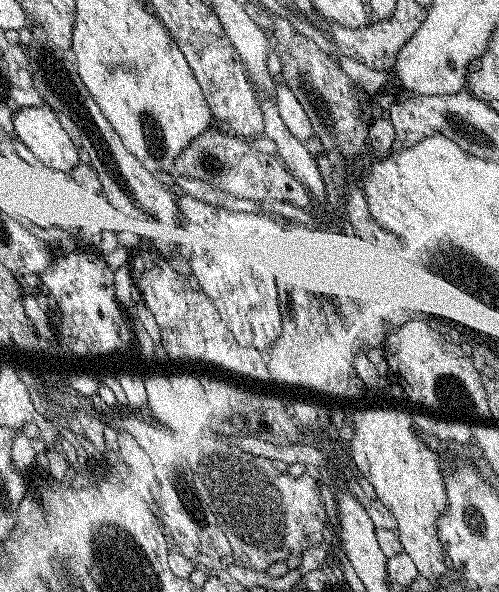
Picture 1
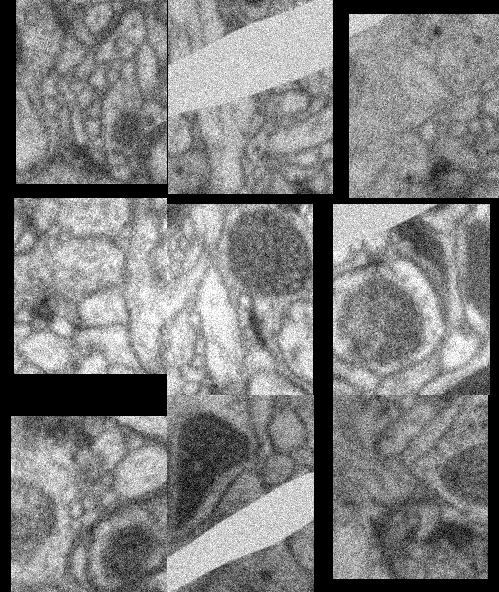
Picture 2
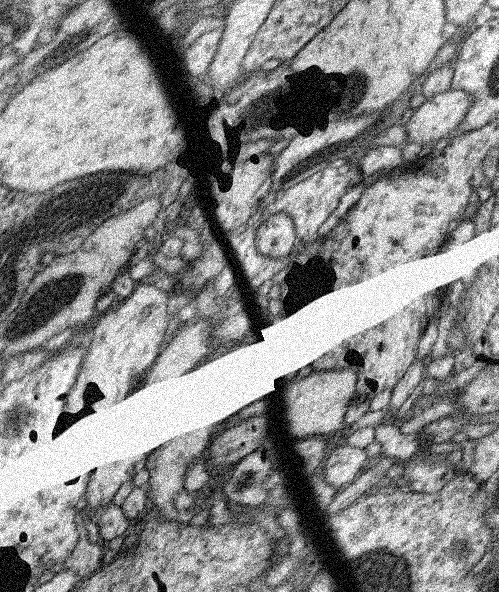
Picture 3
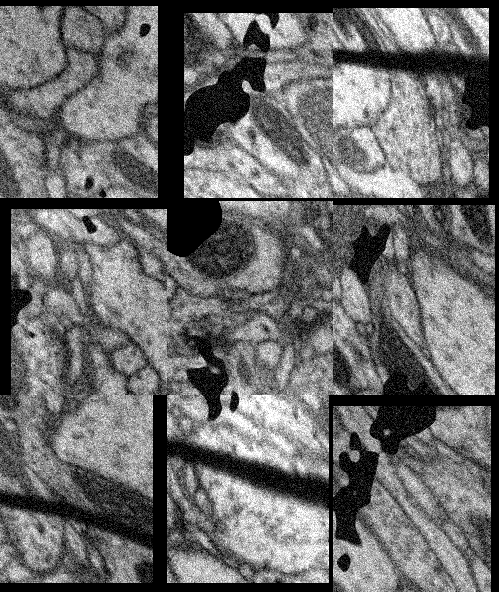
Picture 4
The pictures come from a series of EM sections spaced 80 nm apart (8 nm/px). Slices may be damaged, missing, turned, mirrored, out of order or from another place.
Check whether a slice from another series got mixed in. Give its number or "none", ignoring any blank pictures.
2

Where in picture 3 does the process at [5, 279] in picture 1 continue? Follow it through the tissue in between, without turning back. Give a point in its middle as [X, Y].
[492, 288]

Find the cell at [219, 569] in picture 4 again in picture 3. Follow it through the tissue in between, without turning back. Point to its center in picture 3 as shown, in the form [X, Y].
[313, 406]

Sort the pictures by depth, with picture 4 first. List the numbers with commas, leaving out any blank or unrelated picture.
4, 1, 3

